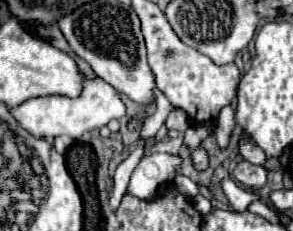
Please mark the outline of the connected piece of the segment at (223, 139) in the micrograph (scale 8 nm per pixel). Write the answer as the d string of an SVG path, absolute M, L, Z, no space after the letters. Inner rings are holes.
M226 106L226 108L220 112L220 116L218 116L216 124L214 124L214 130L212 130L212 134L216 136L216 142L218 142L220 150L226 150L226 148L228 148L228 142L230 142L230 136L232 136L232 132L234 132L234 128L236 128L234 110L232 110L230 106Z

